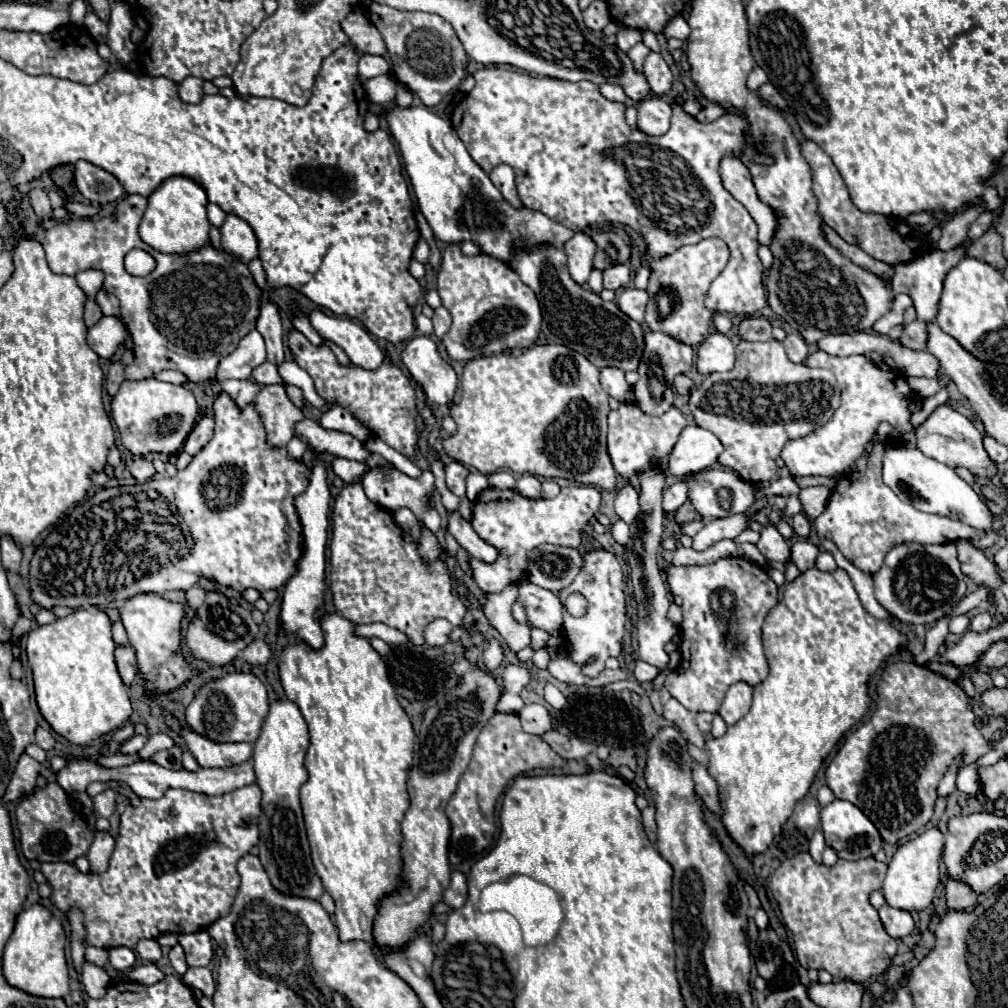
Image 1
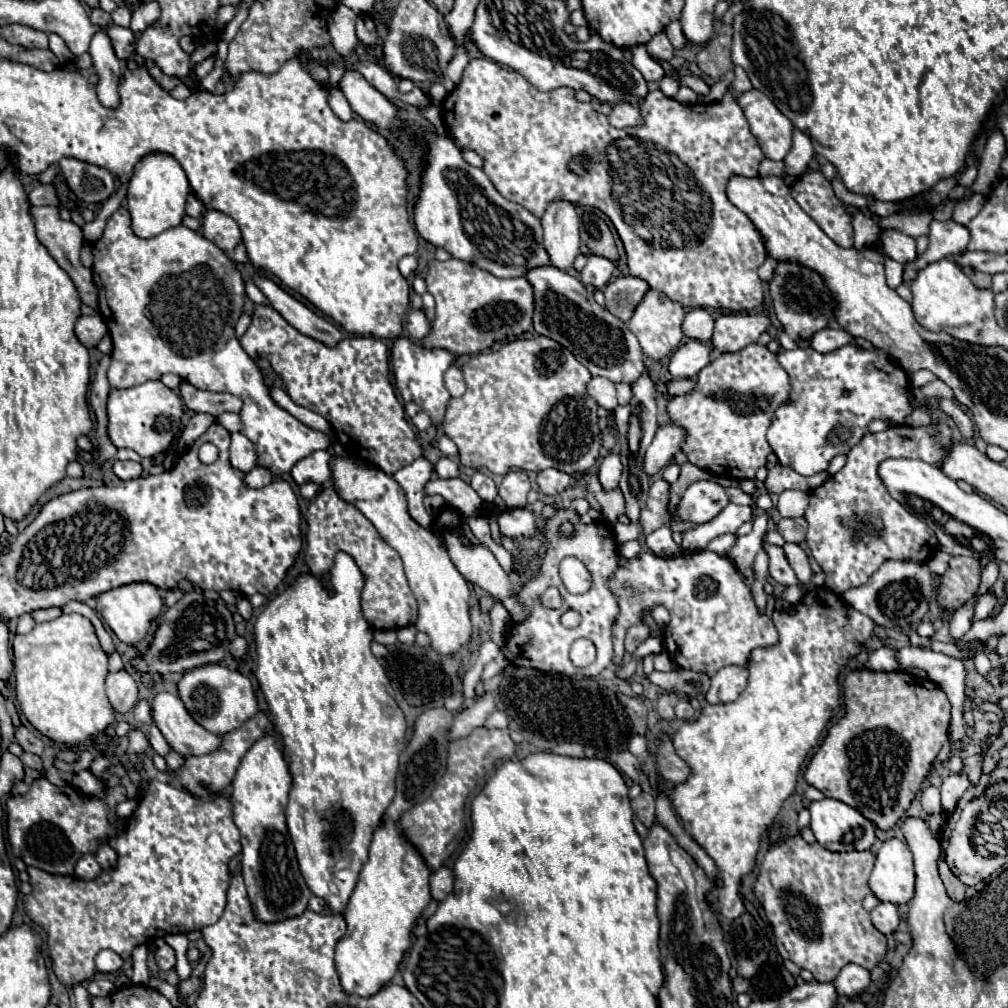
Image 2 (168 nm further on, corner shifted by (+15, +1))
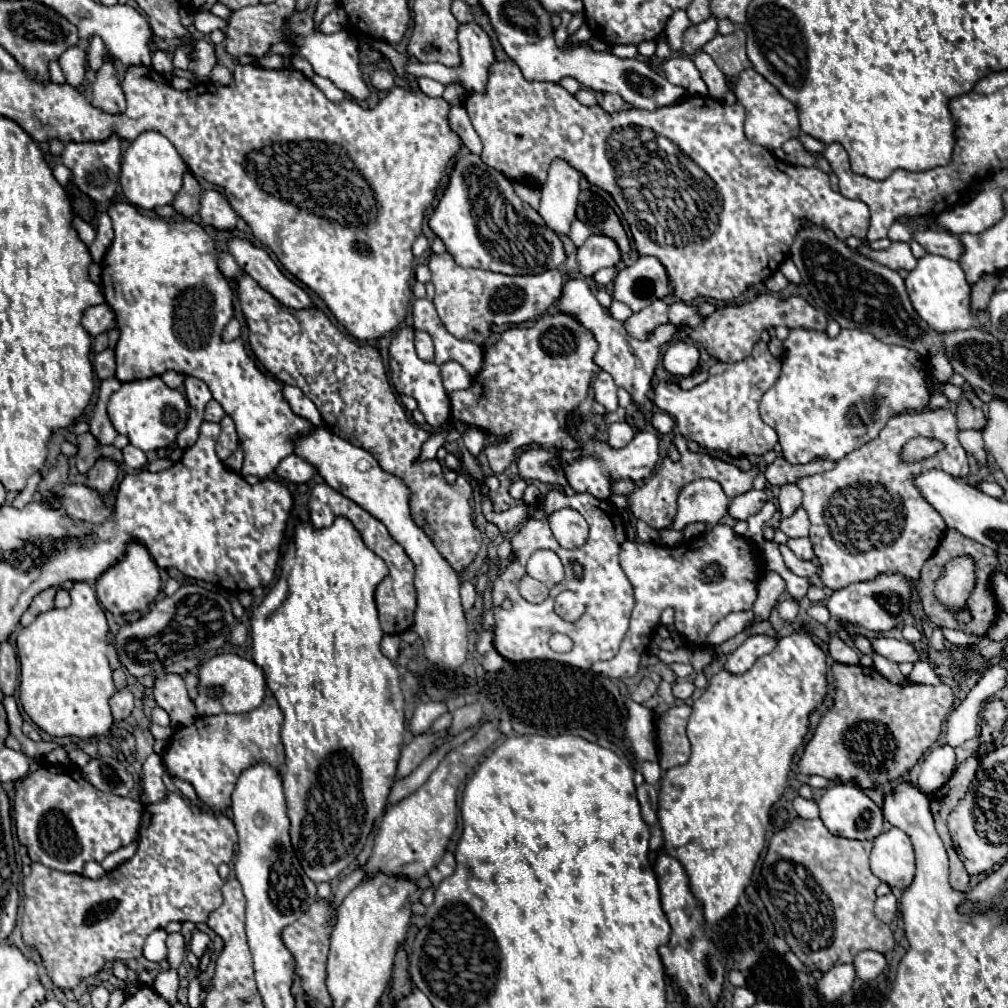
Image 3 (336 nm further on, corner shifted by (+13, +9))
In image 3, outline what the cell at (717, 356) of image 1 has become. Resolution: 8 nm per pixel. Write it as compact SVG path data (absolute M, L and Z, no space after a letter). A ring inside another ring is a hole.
M687 340L673 342L663 356L663 366L673 376L693 374L697 364L699 364L699 350L693 342L687 342Z

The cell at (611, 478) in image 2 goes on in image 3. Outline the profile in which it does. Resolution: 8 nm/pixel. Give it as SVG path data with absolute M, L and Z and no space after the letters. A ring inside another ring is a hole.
M613 422L609 426L609 444L613 448L623 448L623 444L629 444L629 440L633 440L635 430L629 426L629 422Z

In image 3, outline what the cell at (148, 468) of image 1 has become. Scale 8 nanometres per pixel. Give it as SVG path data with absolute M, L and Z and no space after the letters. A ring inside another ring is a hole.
M127 444L123 448L123 464L129 468L129 470L141 470L147 466L147 456L143 450Z

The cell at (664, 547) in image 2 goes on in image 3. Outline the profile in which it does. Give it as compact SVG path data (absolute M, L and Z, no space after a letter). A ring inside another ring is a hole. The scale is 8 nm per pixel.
M709 478L695 480L681 490L679 512L669 528L683 530L683 526L689 522L717 524L727 514L727 508L729 498L719 482Z

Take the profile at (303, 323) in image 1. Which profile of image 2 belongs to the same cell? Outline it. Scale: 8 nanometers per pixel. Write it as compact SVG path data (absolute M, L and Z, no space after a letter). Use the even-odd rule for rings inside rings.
M247 282L245 284L245 290L247 290L247 296L249 296L249 300L253 300L255 304L265 304L265 306L271 306L269 304L269 300L263 296L263 292L253 284L253 282Z

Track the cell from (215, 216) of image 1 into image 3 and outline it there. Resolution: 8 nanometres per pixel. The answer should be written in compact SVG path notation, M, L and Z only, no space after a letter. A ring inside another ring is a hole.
M185 172L185 176L183 176L183 188L179 190L179 194L171 202L171 206L173 206L173 210L179 216L191 218L193 214L199 212L199 202L201 202L201 186L193 178L191 172Z

